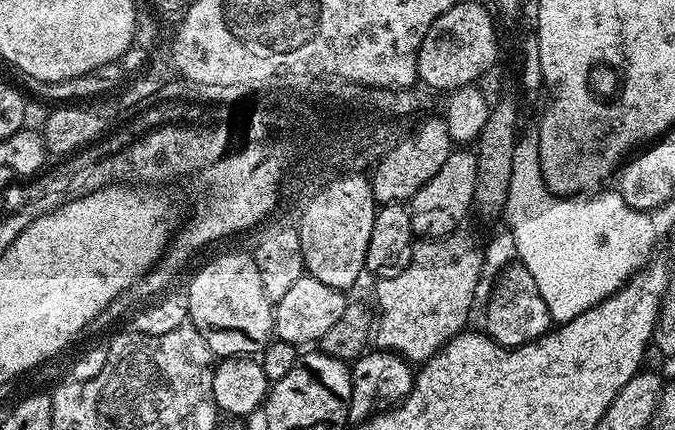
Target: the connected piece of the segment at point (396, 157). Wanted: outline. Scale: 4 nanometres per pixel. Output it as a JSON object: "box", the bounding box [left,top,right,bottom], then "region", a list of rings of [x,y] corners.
{"box":[370,116,454,205],"region":[[[436,116],[430,117],[429,120],[421,119],[407,135],[397,139],[379,157],[380,161],[375,161],[370,172],[370,183],[372,196],[379,205],[411,201],[412,196],[426,182],[430,182],[430,178],[438,174],[438,170],[442,170],[442,162],[446,162],[446,158],[454,150],[454,145],[448,133],[447,120]]]}

